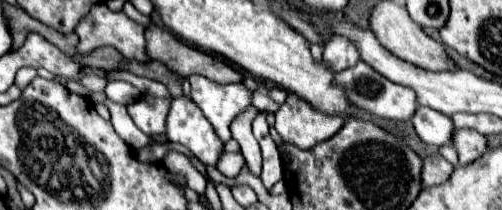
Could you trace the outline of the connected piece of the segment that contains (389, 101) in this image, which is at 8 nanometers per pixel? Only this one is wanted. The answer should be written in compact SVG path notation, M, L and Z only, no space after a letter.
M358 60L356 66L346 68L344 72L338 72L334 76L336 86L340 86L344 90L344 94L348 96L348 100L358 106L360 110L378 116L382 120L390 120L390 122L406 122L412 118L412 114L416 112L418 104L416 104L416 96L410 88L404 88L400 84L394 84L390 80L386 80L380 72L376 72L374 68L370 68L368 64L364 64L362 60Z

